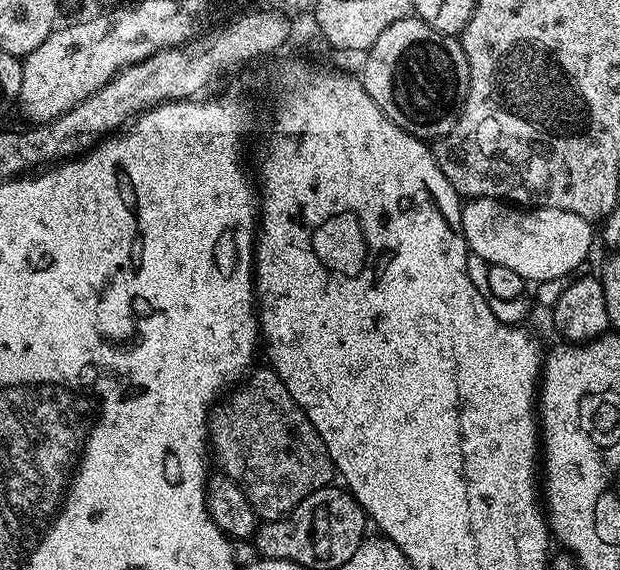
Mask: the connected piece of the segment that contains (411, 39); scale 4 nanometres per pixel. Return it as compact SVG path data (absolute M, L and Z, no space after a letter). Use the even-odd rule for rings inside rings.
M412 16L405 20L397 20L397 24L389 24L389 28L385 28L385 32L381 32L381 36L377 36L377 40L371 45L370 50L366 51L364 58L367 59L363 62L363 74L361 73L363 89L369 92L371 99L379 105L385 116L389 116L389 120L393 120L393 124L397 124L405 132L424 140L441 139L455 127L459 113L463 111L463 101L469 92L469 60L463 51L463 43L458 37L437 32L433 28L429 28L429 24L425 24L419 18Z

